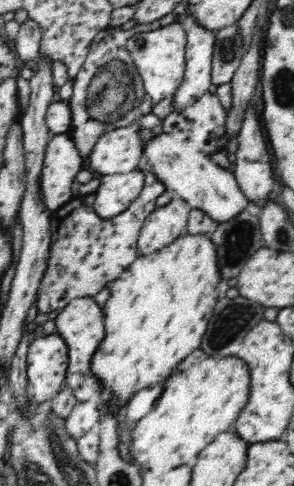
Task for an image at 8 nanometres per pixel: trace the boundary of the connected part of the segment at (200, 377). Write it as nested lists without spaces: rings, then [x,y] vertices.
[[[207,356],[192,365],[186,373],[173,375],[165,381],[162,395],[155,401],[152,409],[137,421],[131,432],[129,453],[140,467],[147,470],[178,467],[179,465],[197,463],[201,451],[214,441],[222,432],[228,431],[234,425],[242,408],[250,395],[250,368],[238,356]]]

